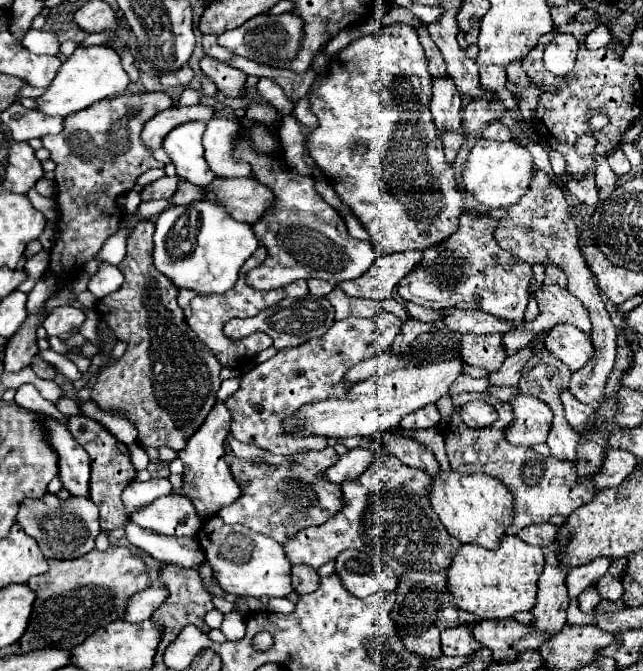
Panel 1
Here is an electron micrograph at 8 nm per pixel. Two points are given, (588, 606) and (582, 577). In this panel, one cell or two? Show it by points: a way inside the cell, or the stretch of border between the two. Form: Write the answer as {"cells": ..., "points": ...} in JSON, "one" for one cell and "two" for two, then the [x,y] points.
{"cells":"two","points":[[576,600],[577,597],[584,590],[587,590],[590,586],[596,585]]}

